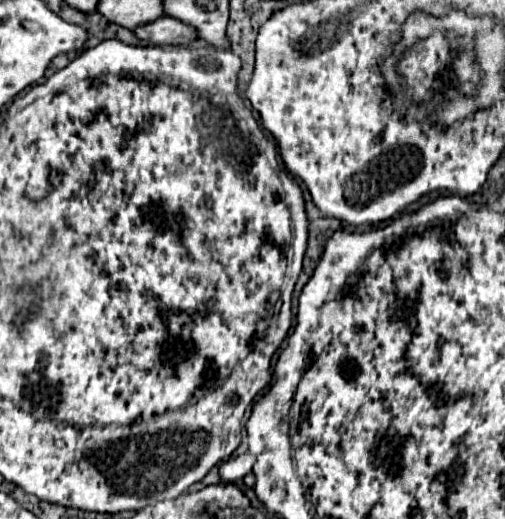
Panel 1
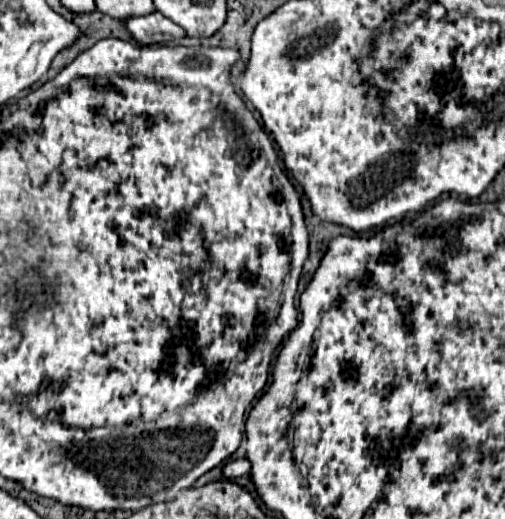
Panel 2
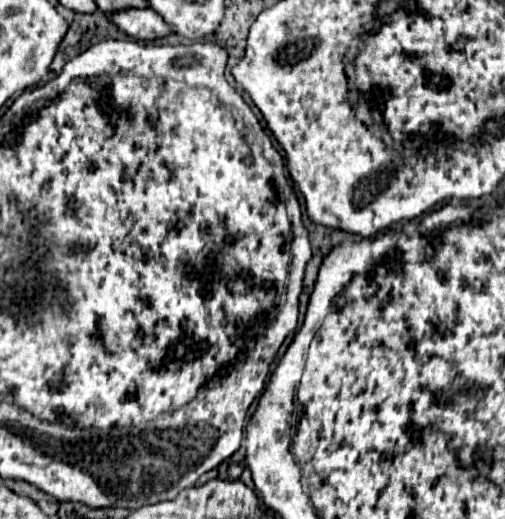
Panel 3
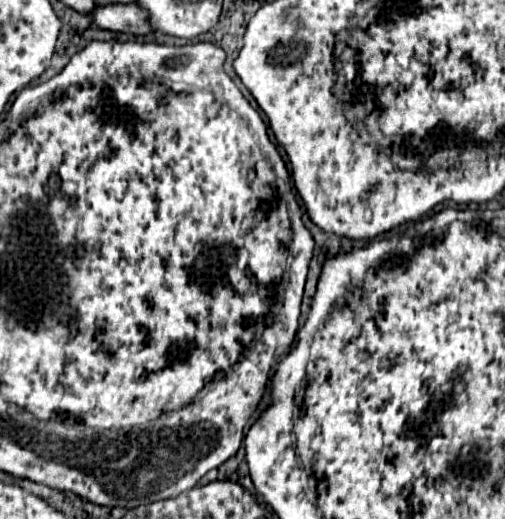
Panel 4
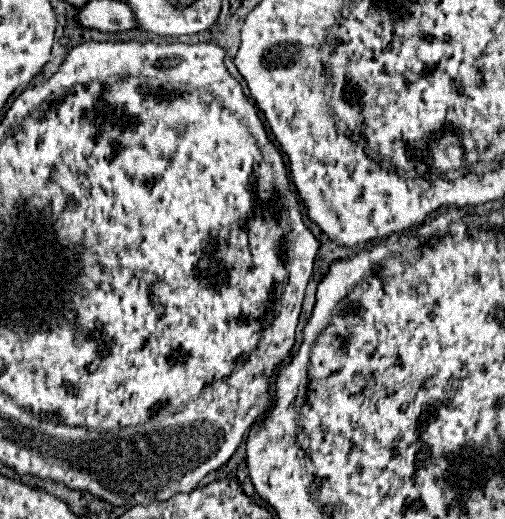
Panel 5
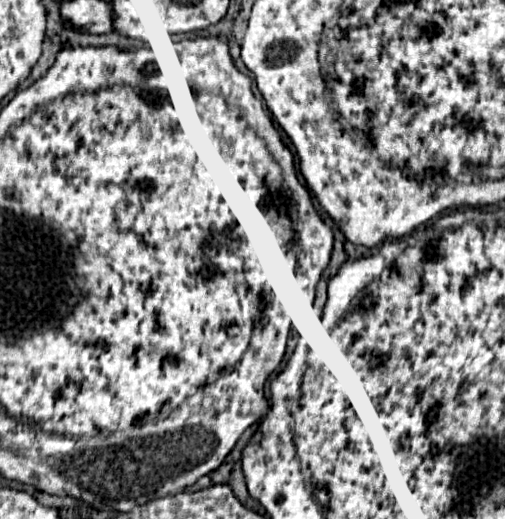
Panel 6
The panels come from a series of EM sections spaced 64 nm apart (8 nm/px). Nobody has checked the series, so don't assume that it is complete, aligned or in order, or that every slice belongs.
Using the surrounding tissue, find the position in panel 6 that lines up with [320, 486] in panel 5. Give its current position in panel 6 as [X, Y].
[315, 489]

